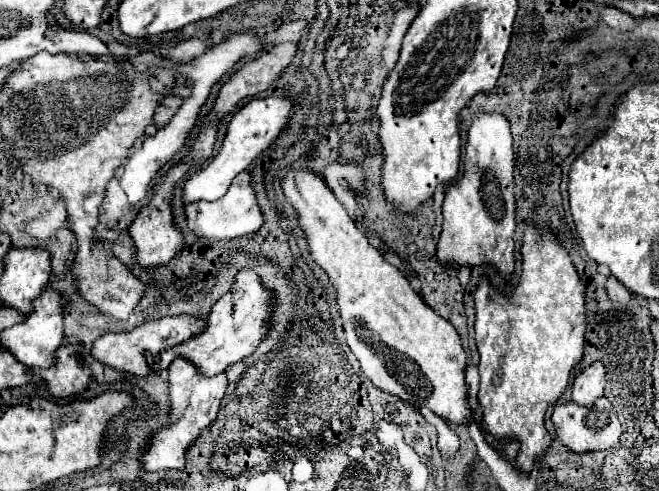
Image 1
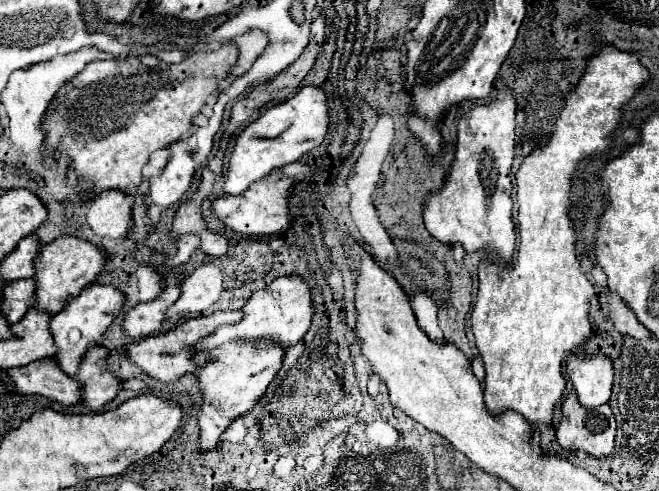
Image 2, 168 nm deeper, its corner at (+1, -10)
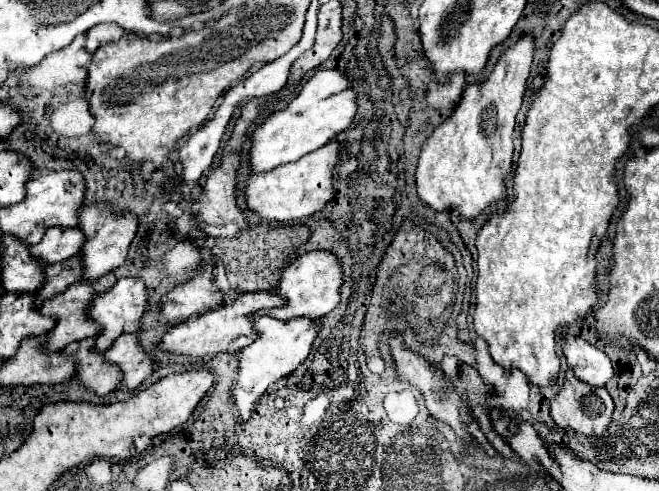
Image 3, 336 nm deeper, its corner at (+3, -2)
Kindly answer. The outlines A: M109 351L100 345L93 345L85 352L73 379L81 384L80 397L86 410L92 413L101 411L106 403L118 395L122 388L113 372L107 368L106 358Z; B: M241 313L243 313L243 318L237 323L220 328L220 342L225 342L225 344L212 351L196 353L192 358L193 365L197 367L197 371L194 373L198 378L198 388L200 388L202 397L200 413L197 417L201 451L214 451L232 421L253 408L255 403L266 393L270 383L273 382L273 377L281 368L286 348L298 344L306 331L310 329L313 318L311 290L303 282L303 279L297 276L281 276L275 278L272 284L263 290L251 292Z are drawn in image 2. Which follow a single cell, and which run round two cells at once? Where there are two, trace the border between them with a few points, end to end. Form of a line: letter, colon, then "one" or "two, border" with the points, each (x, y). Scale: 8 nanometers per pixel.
A: one
B: two, border (225, 343), (229, 341), (276, 342), (285, 348)

